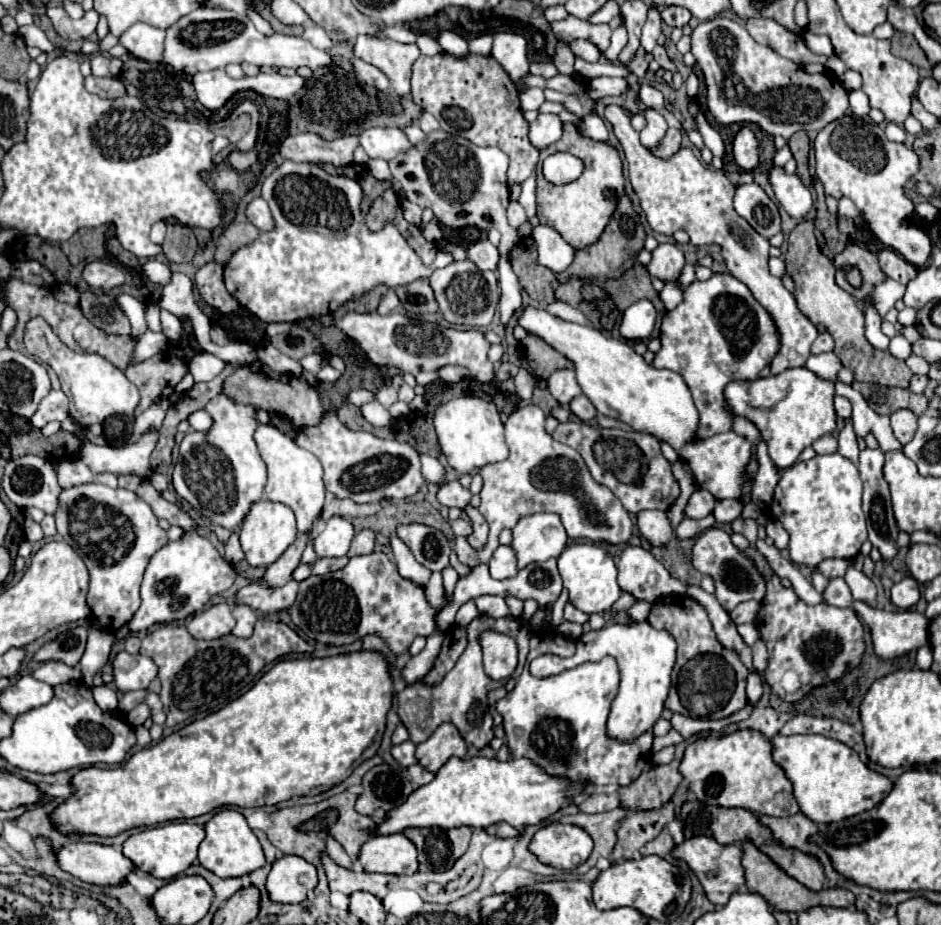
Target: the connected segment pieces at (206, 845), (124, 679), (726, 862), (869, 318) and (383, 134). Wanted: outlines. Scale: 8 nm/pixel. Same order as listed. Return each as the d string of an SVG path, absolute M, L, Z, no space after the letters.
M221 810L205 824L205 840L199 846L199 864L219 878L235 878L249 874L265 864L265 856L257 836L247 826L247 820L237 810Z
M119 652L113 660L113 676L121 692L145 690L149 682L157 676L157 664L141 654L131 656L127 652Z
M707 836L689 838L683 844L675 846L675 850L673 850L673 856L677 860L687 862L687 866L695 872L695 876L699 878L699 882L701 882L701 886L705 890L707 900L713 902L715 906L725 906L729 896L743 888L745 876L743 876L743 866L741 866L741 854L743 852L741 852L739 844L721 846L713 838L707 838Z
M869 306L865 310L865 336L867 336L867 340L871 342L873 348L887 350L889 338L881 332L881 316L877 314L877 310L873 306Z
M369 128L361 132L361 146L369 158L383 158L389 162L397 154L407 152L411 142L401 128Z

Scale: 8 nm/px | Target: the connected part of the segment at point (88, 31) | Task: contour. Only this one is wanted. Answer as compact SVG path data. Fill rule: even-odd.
M49 6L45 14L53 22L53 28L57 30L57 34L69 40L89 38L95 32L97 22L99 22L99 14L95 10L87 12L81 20L71 20L63 8L53 8L53 6Z

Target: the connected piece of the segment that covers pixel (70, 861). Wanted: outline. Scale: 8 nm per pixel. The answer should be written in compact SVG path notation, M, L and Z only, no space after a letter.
M73 842L57 850L59 866L71 876L97 884L97 886L117 886L133 870L133 862L125 858L113 846Z

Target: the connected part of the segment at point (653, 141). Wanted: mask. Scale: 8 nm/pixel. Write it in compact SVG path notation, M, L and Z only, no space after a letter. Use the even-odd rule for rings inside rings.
M645 110L645 118L647 118L647 126L641 130L641 142L647 146L647 148L651 148L651 146L657 146L659 144L659 140L665 136L665 132L667 132L667 122L665 122L665 118L659 114L659 112L655 112L655 110Z

